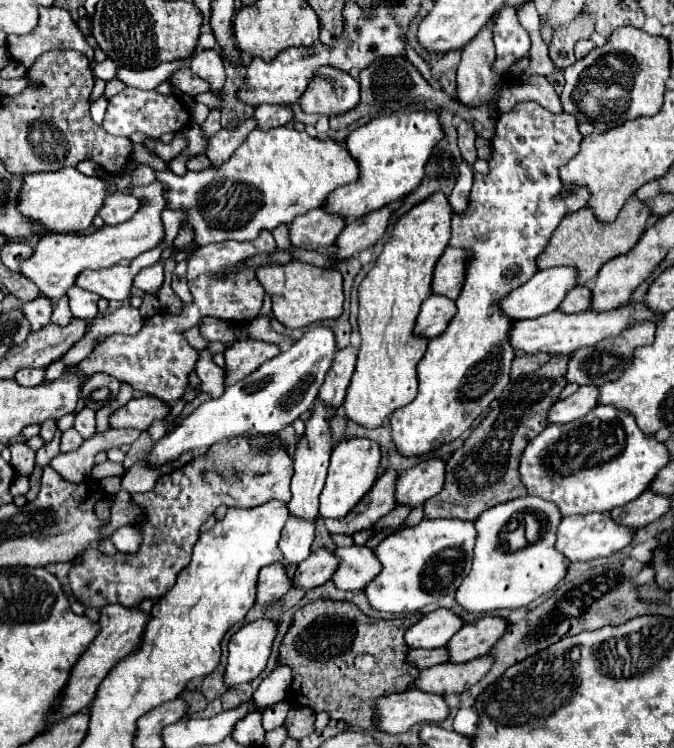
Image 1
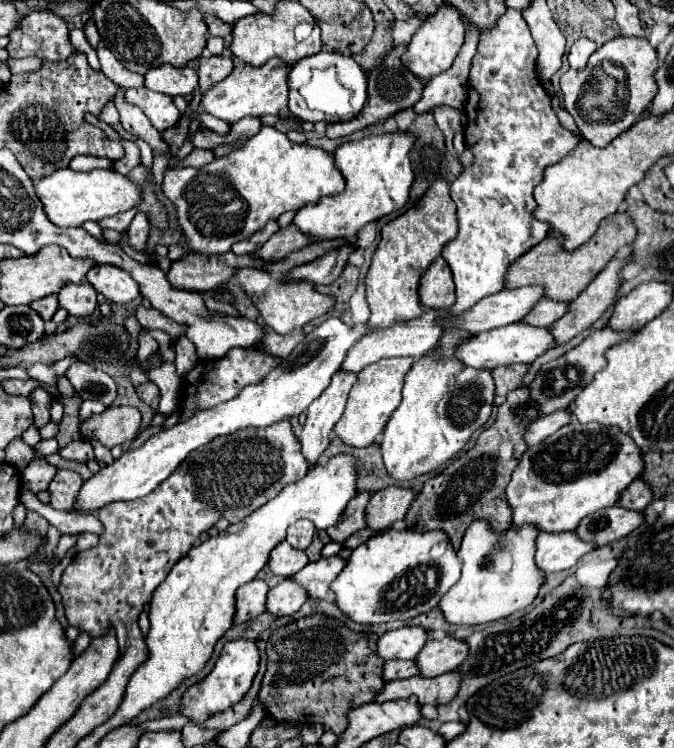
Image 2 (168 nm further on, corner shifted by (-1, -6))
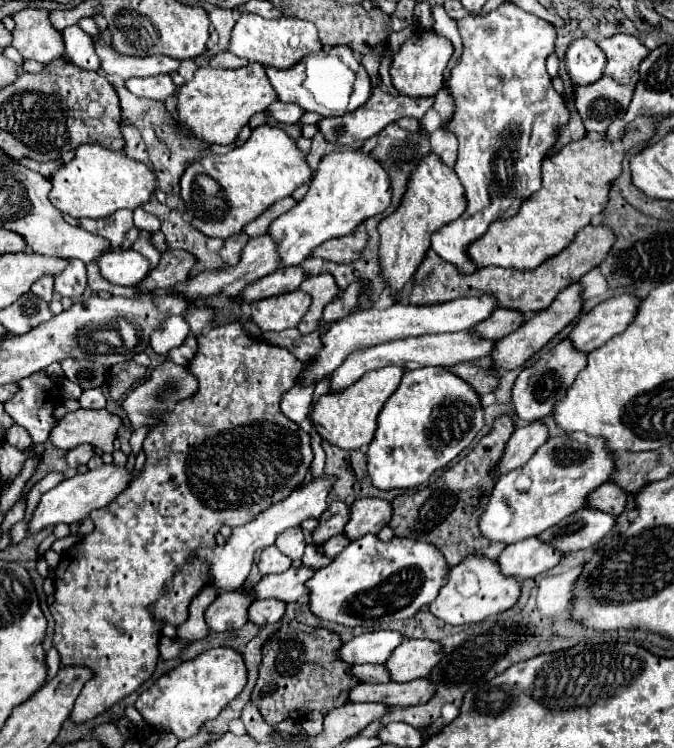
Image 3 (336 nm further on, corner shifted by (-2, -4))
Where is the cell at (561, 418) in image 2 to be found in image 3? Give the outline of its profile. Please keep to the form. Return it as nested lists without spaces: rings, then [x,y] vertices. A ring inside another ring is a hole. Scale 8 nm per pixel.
[[[539,420],[517,428],[515,434],[511,436],[511,442],[507,442],[503,462],[499,462],[499,466],[493,470],[495,478],[523,466],[535,454],[535,450],[547,442],[547,438],[549,438],[549,428]]]

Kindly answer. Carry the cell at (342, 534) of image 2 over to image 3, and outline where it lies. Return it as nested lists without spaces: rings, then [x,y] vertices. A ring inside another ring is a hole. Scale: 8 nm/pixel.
[[[331,502],[327,508],[327,514],[319,518],[319,526],[313,532],[313,542],[323,544],[333,536],[343,534],[349,516],[351,516],[351,508],[345,502]]]

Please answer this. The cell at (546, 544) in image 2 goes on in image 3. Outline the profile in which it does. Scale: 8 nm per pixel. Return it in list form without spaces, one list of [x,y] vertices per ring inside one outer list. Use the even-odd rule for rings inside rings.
[[[525,538],[509,544],[503,550],[503,554],[499,556],[499,566],[503,574],[511,574],[519,580],[525,580],[549,572],[553,566],[561,562],[561,558],[563,552],[555,546],[549,546],[539,538]]]

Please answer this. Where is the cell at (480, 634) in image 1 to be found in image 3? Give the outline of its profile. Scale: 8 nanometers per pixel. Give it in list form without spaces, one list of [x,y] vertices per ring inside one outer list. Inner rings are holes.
[[[405,640],[403,646],[387,658],[385,666],[391,672],[393,682],[411,682],[427,678],[431,670],[441,662],[443,648],[433,640]]]

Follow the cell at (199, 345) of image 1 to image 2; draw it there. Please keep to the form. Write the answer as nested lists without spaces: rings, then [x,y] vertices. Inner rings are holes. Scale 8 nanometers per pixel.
[[[138,304],[136,316],[138,316],[138,322],[148,330],[164,330],[172,336],[172,340],[178,340],[180,336],[184,336],[184,326],[182,324],[170,320],[168,316],[164,316],[160,310],[156,310],[152,306],[148,308],[144,304]]]

